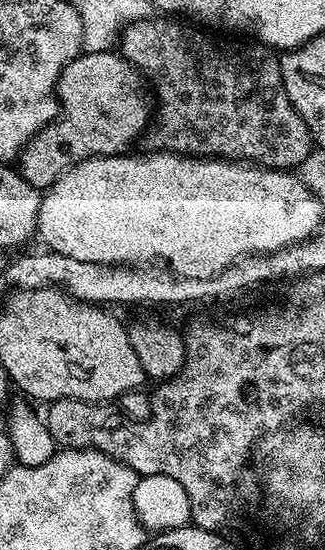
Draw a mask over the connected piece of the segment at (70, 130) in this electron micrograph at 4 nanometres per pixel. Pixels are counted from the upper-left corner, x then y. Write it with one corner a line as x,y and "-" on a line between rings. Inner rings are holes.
112,50
106,52
85,51
77,60
70,62
62,70
60,80
56,83
55,93
62,105
62,119
43,128
24,147
22,159
19,161
21,164
18,164
18,171
24,180
41,190
51,188
60,176
79,166
84,160
116,158
127,153
124,151
131,146
132,139
139,132
146,131
147,128
149,131
150,121
154,116
154,100
150,95
149,85
140,75
140,70

